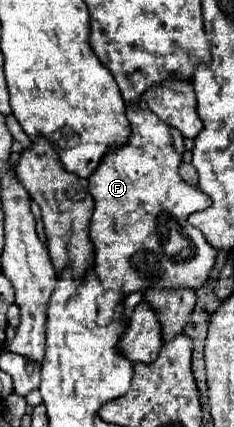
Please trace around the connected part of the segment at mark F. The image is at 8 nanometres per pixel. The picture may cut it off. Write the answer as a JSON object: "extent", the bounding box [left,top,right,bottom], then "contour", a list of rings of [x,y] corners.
{"extent":[89,105,217,325],"contour":[[[127,105],[127,119],[131,123],[131,137],[129,137],[129,143],[117,151],[113,151],[111,155],[107,155],[101,165],[97,167],[97,171],[89,177],[89,193],[93,195],[95,199],[95,211],[93,211],[93,217],[91,217],[91,227],[89,227],[89,237],[95,245],[95,273],[103,285],[103,303],[99,303],[99,315],[97,315],[97,325],[109,325],[111,319],[113,319],[113,311],[115,311],[115,305],[121,305],[123,303],[123,297],[135,293],[135,291],[145,291],[149,287],[153,289],[193,289],[193,291],[199,291],[207,281],[209,281],[209,275],[211,275],[211,269],[215,265],[215,259],[217,259],[217,251],[205,241],[203,233],[199,229],[195,229],[193,225],[187,225],[187,217],[195,211],[203,211],[211,205],[211,199],[197,187],[191,187],[189,183],[185,183],[181,177],[179,177],[179,165],[183,163],[183,153],[185,153],[185,143],[183,143],[183,137],[181,133],[177,133],[177,129],[173,129],[171,125],[165,125],[157,115],[149,113],[147,111],[139,111],[131,105]]]}

